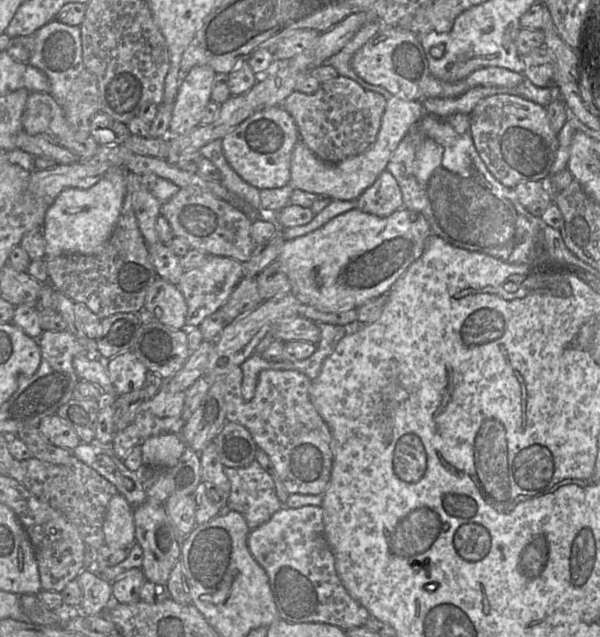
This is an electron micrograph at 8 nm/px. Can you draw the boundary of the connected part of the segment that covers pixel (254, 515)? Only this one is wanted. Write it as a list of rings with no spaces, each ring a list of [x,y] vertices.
[[[257,461],[246,467],[224,469],[231,484],[227,509],[243,515],[248,527],[252,530],[267,522],[271,516],[284,505],[277,496],[274,473],[264,470]]]

